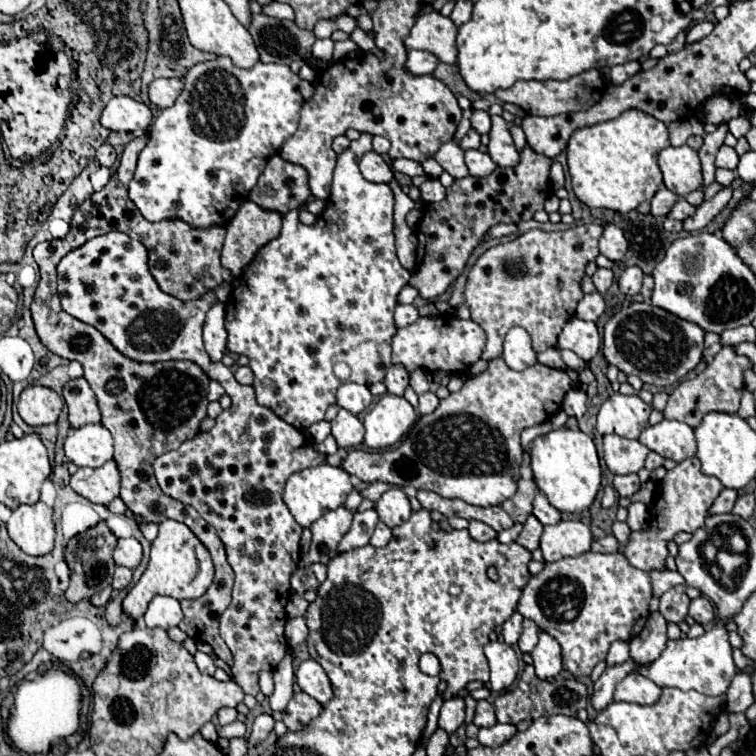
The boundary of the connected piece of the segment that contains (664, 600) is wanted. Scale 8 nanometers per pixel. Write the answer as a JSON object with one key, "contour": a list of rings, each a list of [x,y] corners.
{"contour":[[[676,585],[660,597],[660,613],[666,621],[680,623],[688,615],[688,603],[690,599],[686,595],[686,585]]]}

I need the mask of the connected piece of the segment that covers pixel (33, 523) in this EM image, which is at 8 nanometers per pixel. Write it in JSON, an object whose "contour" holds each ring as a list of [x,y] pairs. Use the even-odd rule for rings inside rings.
{"contour":[[[38,501],[34,505],[20,505],[8,519],[8,533],[12,541],[28,555],[46,555],[54,547],[52,507]]]}

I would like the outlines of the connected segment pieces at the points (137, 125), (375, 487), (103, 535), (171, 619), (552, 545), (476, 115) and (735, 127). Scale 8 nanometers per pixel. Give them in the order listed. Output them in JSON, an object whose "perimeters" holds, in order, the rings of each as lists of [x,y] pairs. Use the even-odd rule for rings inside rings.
{"perimeters":[[[[112,97],[102,111],[100,123],[112,131],[146,131],[152,123],[152,111],[132,97]]],[[[370,483],[366,489],[362,489],[360,491],[360,495],[364,497],[364,499],[370,499],[370,501],[378,501],[380,499],[380,495],[386,491],[386,489],[390,489],[392,485],[386,485],[386,483]]],[[[100,521],[96,527],[72,537],[66,545],[66,563],[70,567],[70,587],[66,589],[66,599],[72,603],[78,603],[82,599],[90,599],[98,589],[104,589],[112,583],[114,575],[114,559],[112,551],[116,547],[116,537],[108,529],[104,521]]],[[[156,595],[148,605],[144,621],[148,627],[170,629],[170,627],[176,627],[182,621],[182,617],[184,615],[182,615],[178,599],[166,597],[166,595]]],[[[560,521],[558,525],[544,527],[540,549],[544,553],[544,561],[560,561],[564,557],[580,557],[590,551],[594,537],[590,527],[582,521]]],[[[474,111],[474,113],[472,113],[472,127],[474,127],[480,135],[488,133],[488,131],[490,131],[490,125],[492,125],[492,121],[490,121],[488,111]]],[[[744,117],[730,119],[730,121],[728,121],[728,127],[730,127],[730,133],[732,133],[736,139],[740,139],[740,137],[744,137],[744,135],[748,133],[748,129],[750,129],[750,121],[744,119]]]]}

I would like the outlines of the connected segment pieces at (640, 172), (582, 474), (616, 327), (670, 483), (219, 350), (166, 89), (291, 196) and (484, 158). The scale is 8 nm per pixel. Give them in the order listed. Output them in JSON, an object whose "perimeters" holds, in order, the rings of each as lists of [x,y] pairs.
{"perimeters":[[[[628,109],[616,119],[576,129],[566,147],[572,191],[588,207],[628,213],[654,197],[662,183],[658,153],[668,145],[666,125],[648,113],[640,113],[640,109]]],[[[568,427],[554,429],[538,439],[534,439],[532,449],[532,473],[538,489],[548,497],[550,505],[562,513],[582,513],[588,509],[600,489],[600,461],[590,435],[580,429],[572,431]]],[[[630,303],[628,307],[614,313],[602,335],[602,353],[606,361],[618,367],[626,375],[636,375],[648,385],[666,387],[690,369],[694,369],[702,359],[704,349],[704,331],[676,315],[654,307],[650,303]]],[[[690,457],[678,463],[674,469],[670,469],[660,485],[662,485],[662,495],[650,509],[650,527],[646,527],[644,531],[632,533],[628,545],[624,547],[624,555],[628,557],[630,565],[648,573],[652,569],[666,569],[664,565],[668,557],[666,543],[674,539],[678,531],[694,533],[696,529],[704,527],[704,519],[710,515],[708,507],[724,489],[724,485],[716,477],[704,475],[700,471],[700,461],[696,457]]],[[[218,303],[208,311],[206,323],[204,323],[204,345],[212,361],[222,359],[226,351],[226,337],[228,333],[224,329],[224,305]]],[[[174,77],[174,79],[156,79],[150,83],[150,101],[158,107],[158,109],[166,109],[172,107],[176,97],[182,93],[184,89],[184,81]]],[[[274,155],[268,161],[264,173],[250,193],[250,201],[282,215],[292,209],[300,209],[308,197],[310,187],[306,169],[302,165],[284,161],[280,155]]],[[[468,149],[466,151],[466,165],[470,169],[470,175],[474,175],[474,177],[488,177],[498,167],[490,159],[488,153],[482,153],[478,149]]]]}

